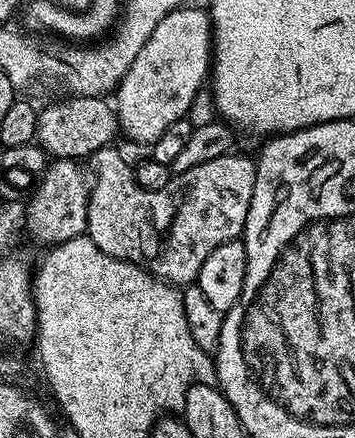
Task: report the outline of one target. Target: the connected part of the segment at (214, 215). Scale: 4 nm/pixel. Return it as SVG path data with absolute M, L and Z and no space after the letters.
M116 147L99 148L89 156L89 175L93 182L87 196L87 238L92 239L109 257L135 263L167 284L194 284L205 257L209 257L217 245L225 245L244 234L249 205L253 201L256 160L246 159L243 155L216 153L193 165L193 169L172 174L161 189L147 191L135 180L132 164L123 160L122 153Z

